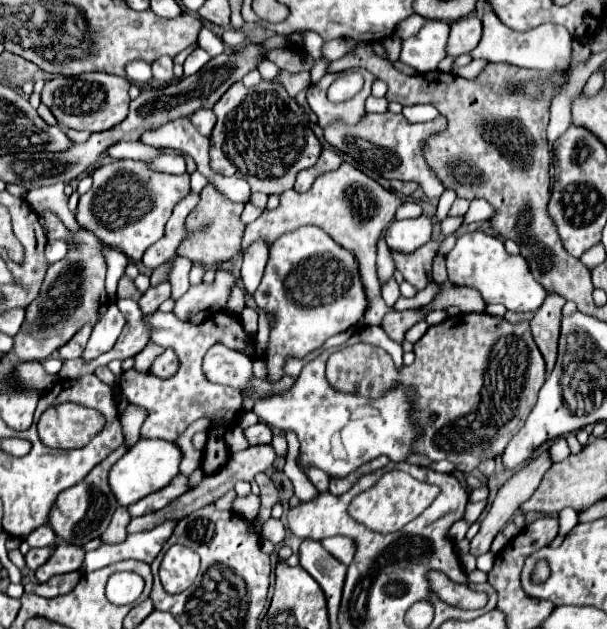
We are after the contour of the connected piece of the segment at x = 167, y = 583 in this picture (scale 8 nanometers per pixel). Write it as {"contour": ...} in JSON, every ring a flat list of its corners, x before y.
{"contour":[[171,545,161,561,159,577,163,589,171,595,185,591,197,577,199,555,185,545]]}

